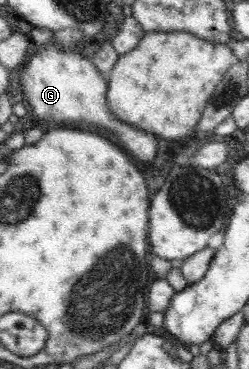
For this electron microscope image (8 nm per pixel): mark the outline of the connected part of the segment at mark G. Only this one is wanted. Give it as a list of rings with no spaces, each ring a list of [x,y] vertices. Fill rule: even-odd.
[[[51,42],[28,57],[20,72],[21,87],[27,107],[40,119],[54,123],[88,123],[112,131],[124,145],[124,149],[140,159],[142,163],[152,163],[156,159],[156,139],[154,135],[130,129],[126,121],[120,121],[110,111],[107,103],[107,81],[100,71],[82,56],[78,48],[62,48]]]

